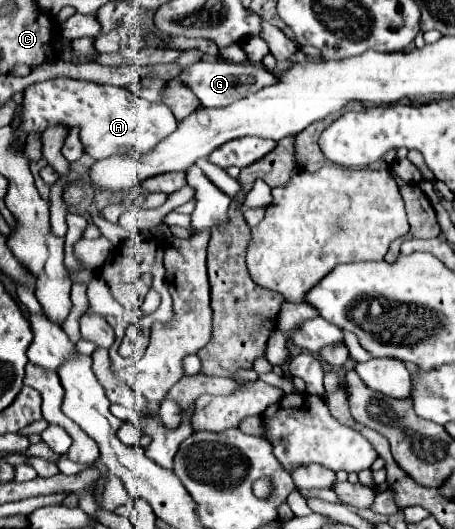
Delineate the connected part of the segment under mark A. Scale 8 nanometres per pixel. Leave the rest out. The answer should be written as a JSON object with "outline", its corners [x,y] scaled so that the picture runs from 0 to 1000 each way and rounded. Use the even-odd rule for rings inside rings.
{"outline":[[[125,146],[112,153],[64,161],[51,176],[51,236],[55,251],[95,251],[108,236],[178,240],[178,270],[209,301],[248,293],[323,293],[367,255],[389,244],[389,229],[358,195],[327,195],[292,180],[275,164],[218,161],[200,153]]]}

